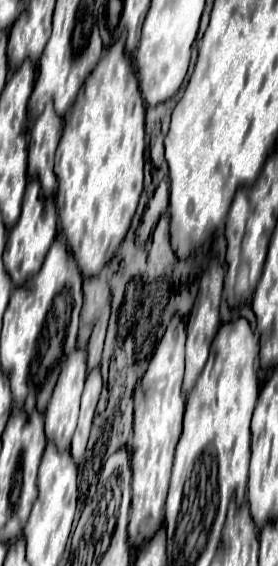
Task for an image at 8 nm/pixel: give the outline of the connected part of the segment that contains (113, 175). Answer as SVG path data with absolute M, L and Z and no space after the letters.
M123 37L115 39L111 47L103 49L99 63L85 79L77 101L73 103L69 117L65 117L63 135L55 153L55 175L59 187L55 191L55 203L59 209L59 221L63 237L71 247L73 257L85 277L99 275L99 271L111 261L119 243L123 241L131 217L137 209L139 195L143 191L143 153L145 153L145 103L139 91L139 79L127 49L123 49Z

